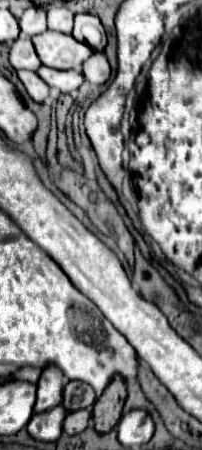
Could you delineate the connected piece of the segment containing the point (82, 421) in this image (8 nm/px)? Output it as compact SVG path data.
M86 408L74 410L64 420L64 432L66 434L78 434L88 426L88 420L90 420L90 410L86 410Z

